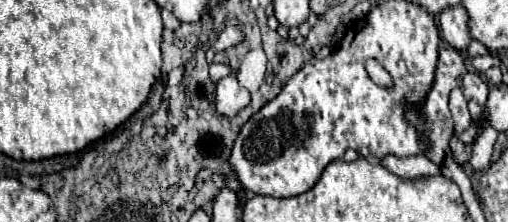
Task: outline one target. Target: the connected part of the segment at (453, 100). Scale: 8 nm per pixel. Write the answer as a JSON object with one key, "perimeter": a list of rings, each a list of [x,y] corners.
{"perimeter":[[[455,87],[451,91],[451,97],[449,97],[449,109],[451,109],[451,115],[453,115],[453,123],[455,123],[455,131],[461,133],[465,131],[469,125],[471,125],[471,115],[469,115],[469,109],[467,109],[467,101],[461,93],[459,87]]]}

